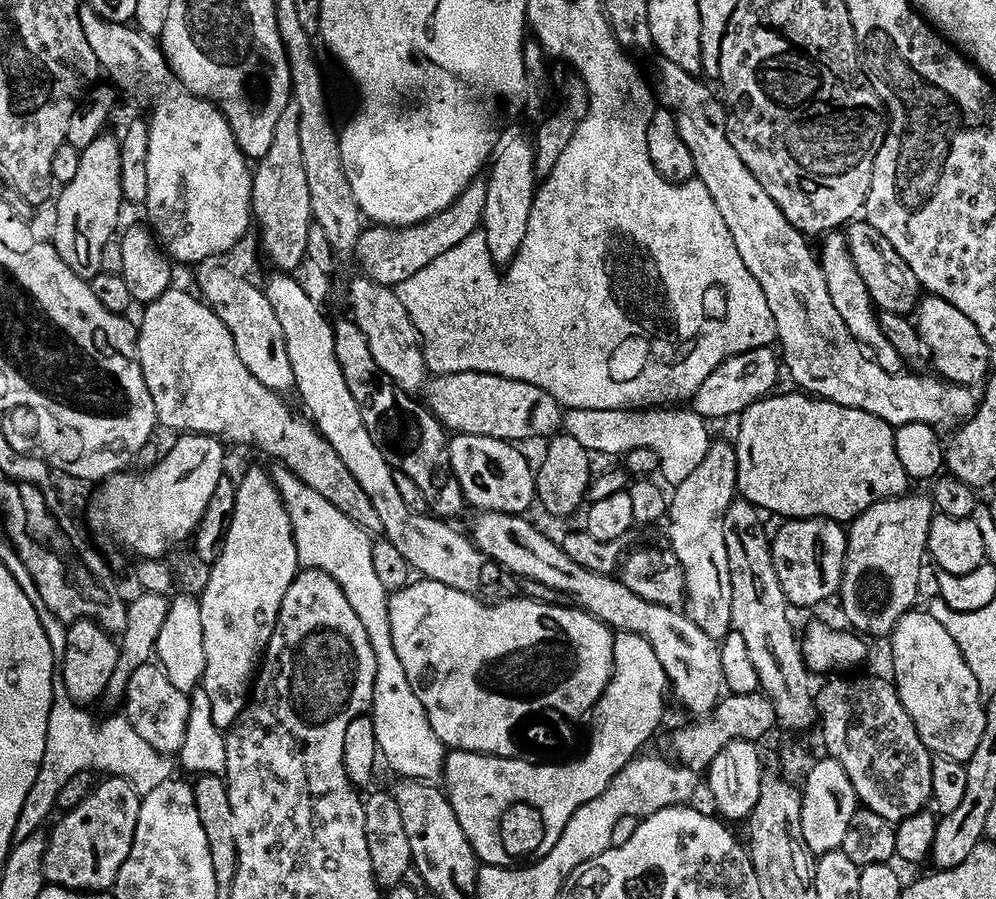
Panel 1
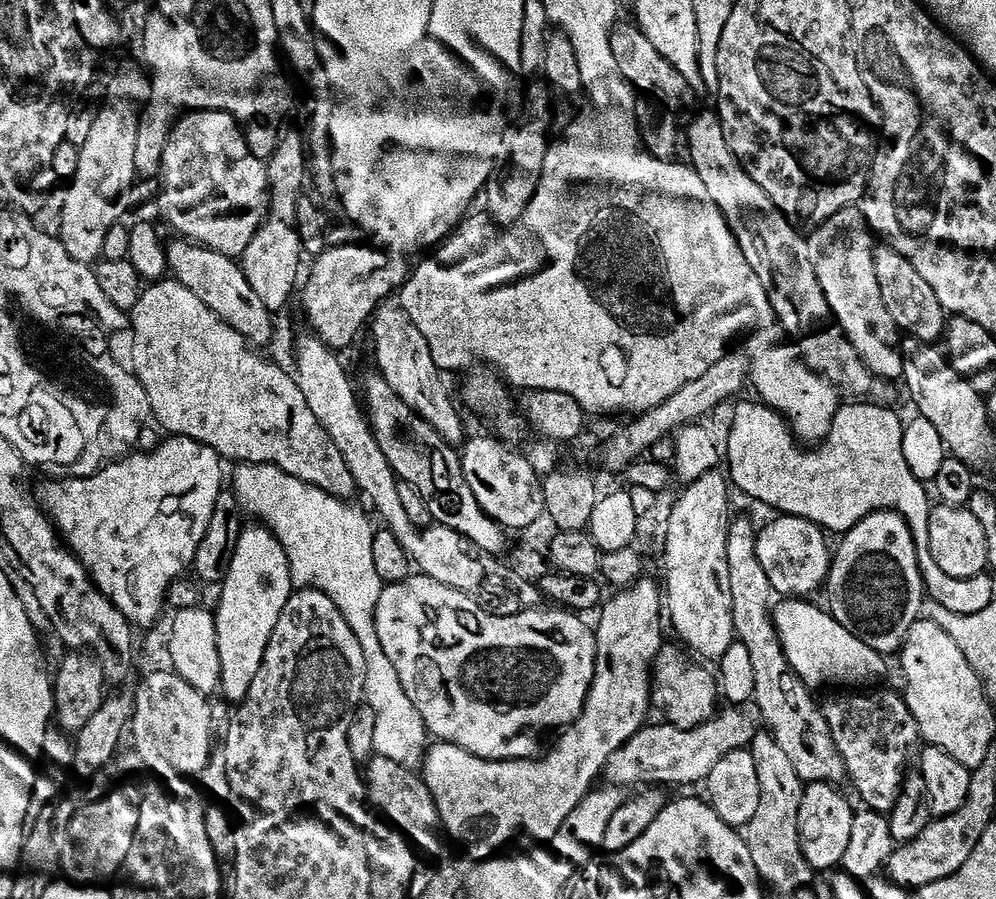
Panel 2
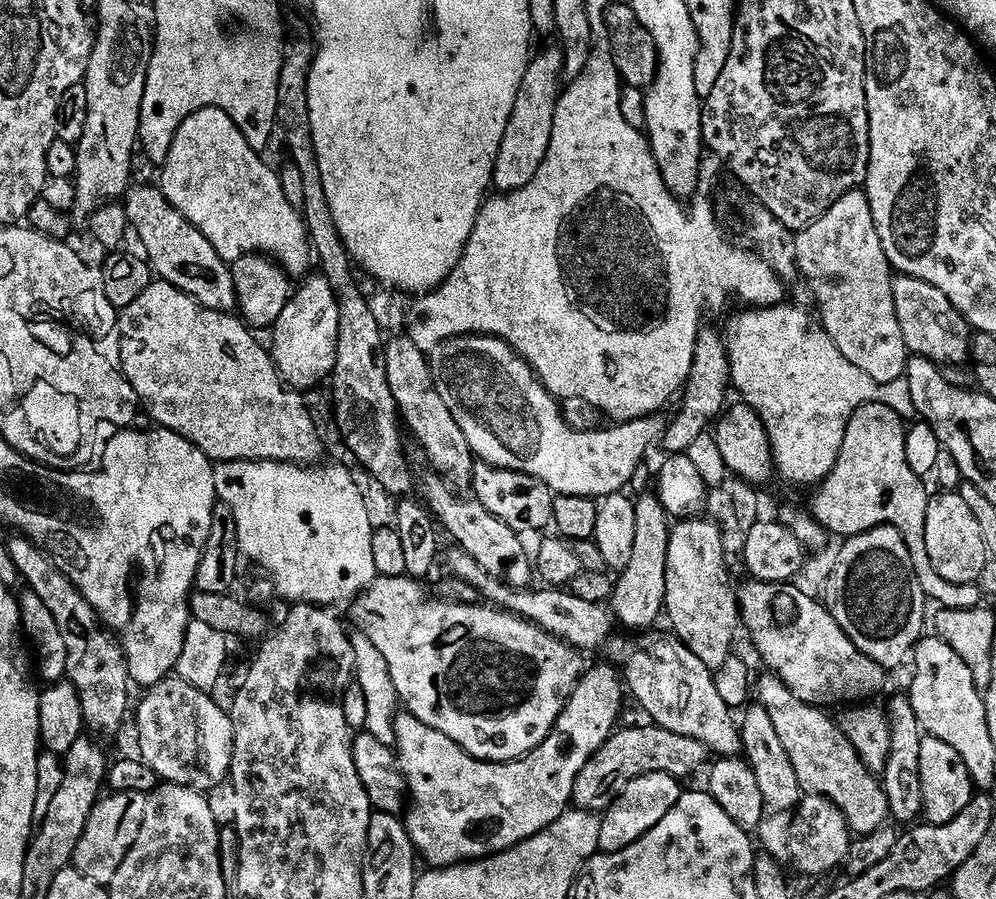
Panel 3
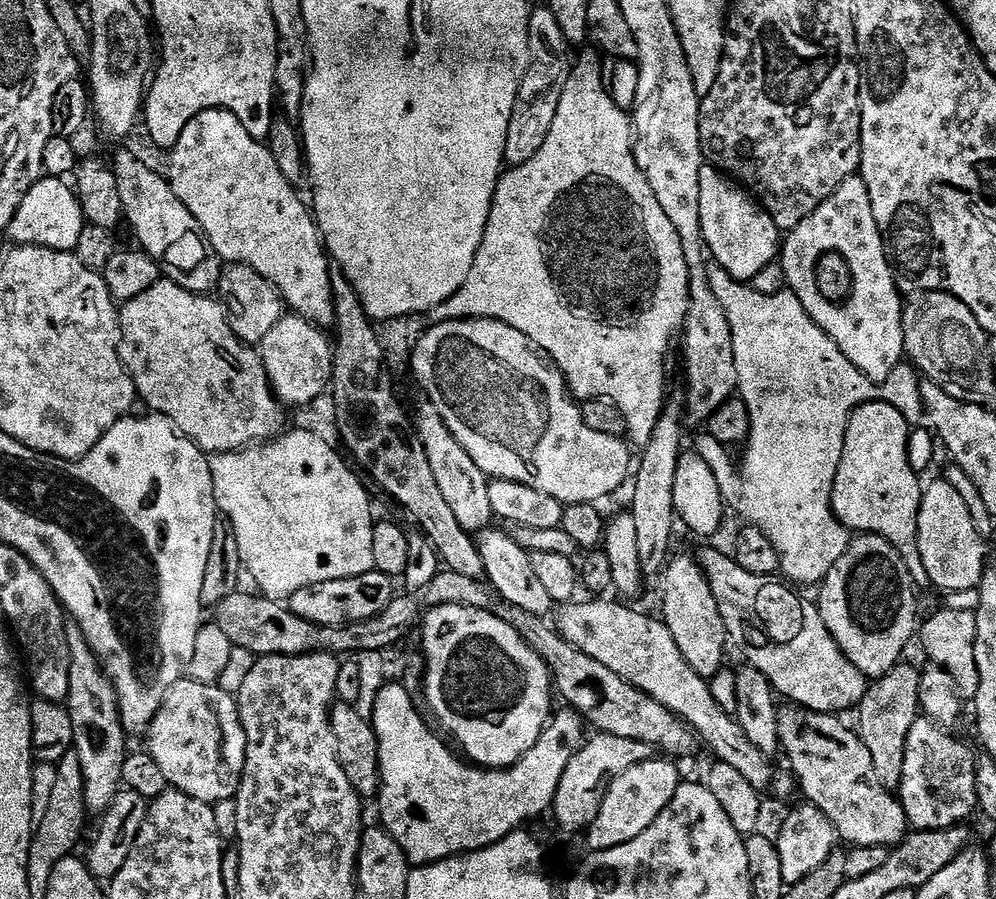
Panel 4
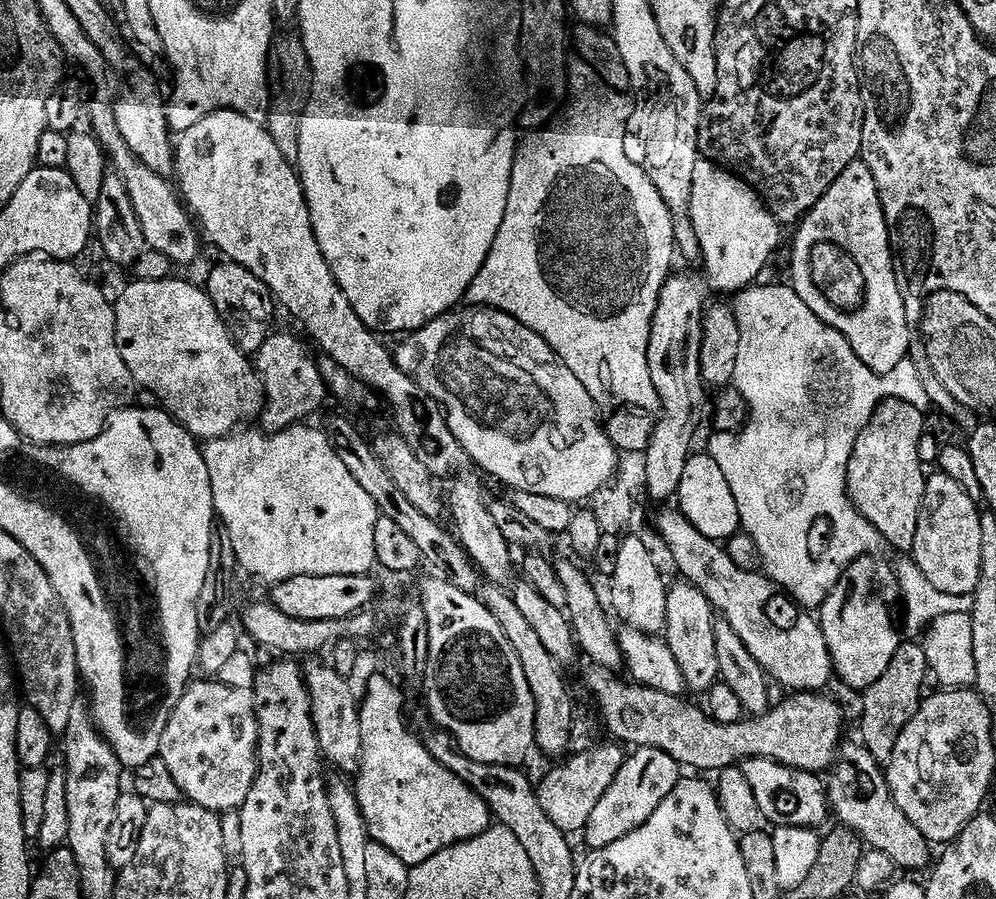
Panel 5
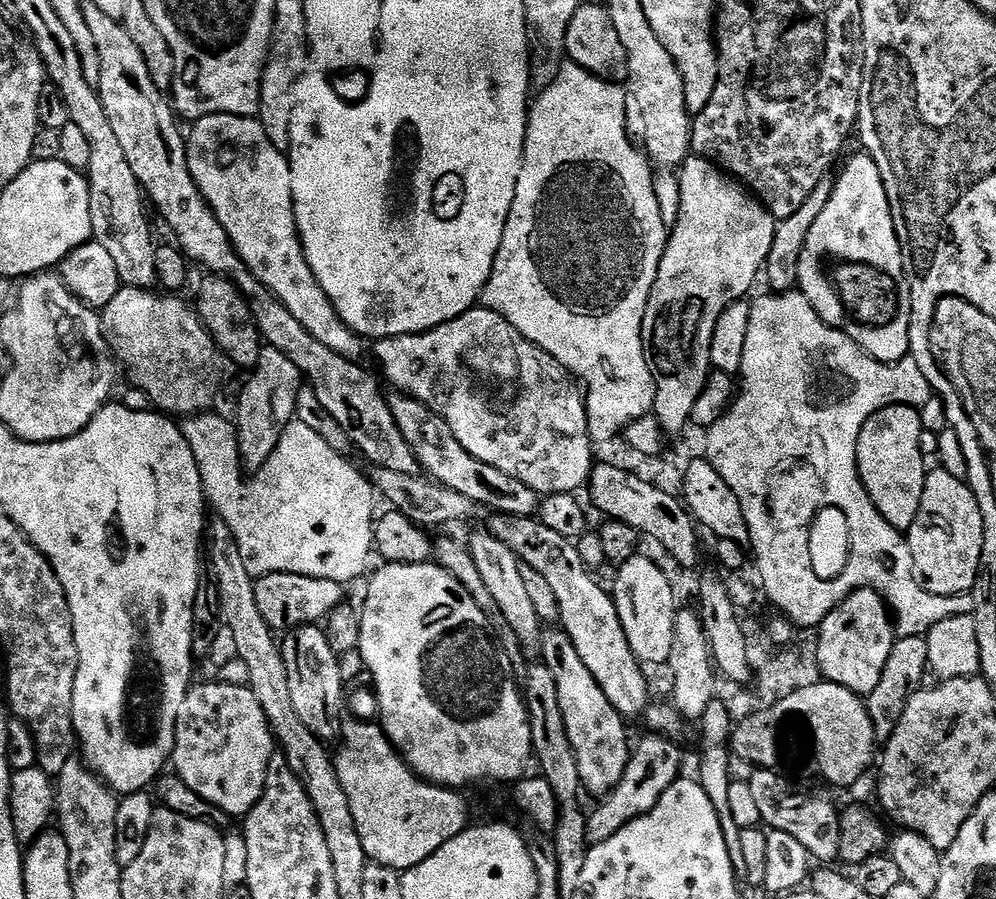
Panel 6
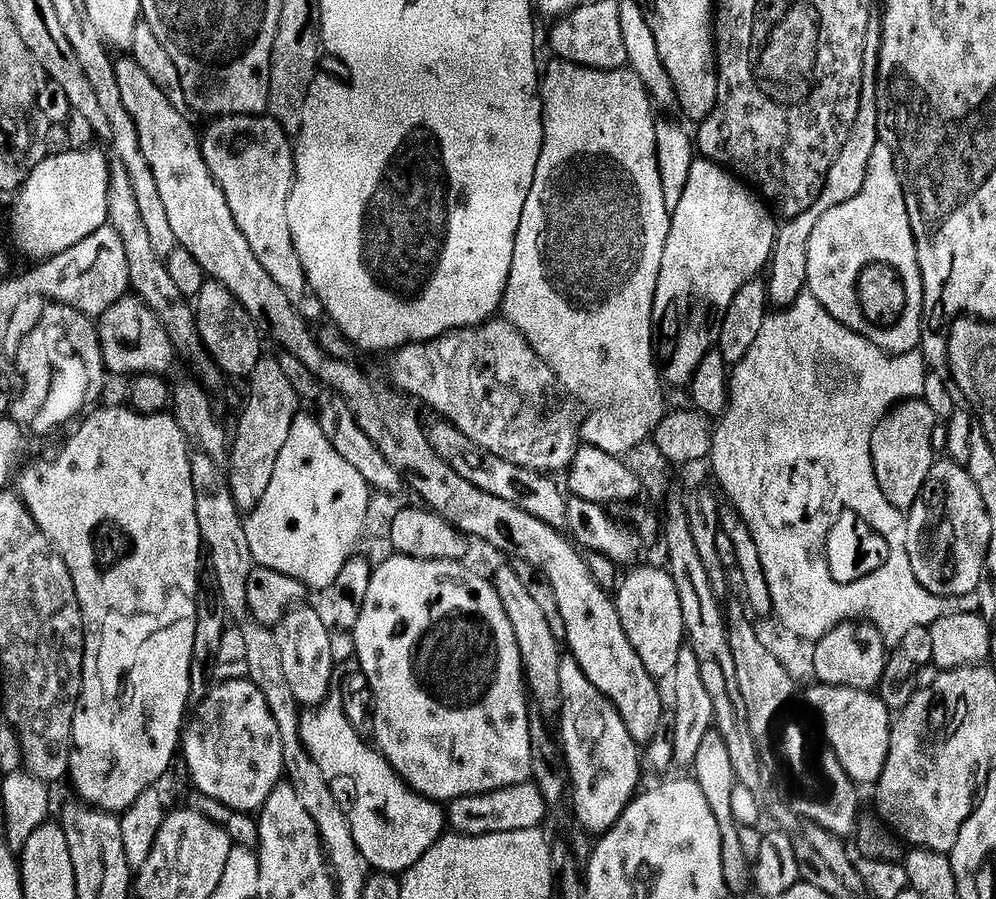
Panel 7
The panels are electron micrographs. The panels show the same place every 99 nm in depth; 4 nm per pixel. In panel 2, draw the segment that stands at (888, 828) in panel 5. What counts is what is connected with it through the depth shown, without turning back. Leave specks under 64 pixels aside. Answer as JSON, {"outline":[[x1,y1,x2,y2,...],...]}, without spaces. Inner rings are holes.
{"outline":[[733,519,726,538,736,640,746,646,750,659,754,661,754,705,760,711,759,719,768,723,767,731,782,746,783,753,790,758,804,782,839,785,840,779,843,781,848,774,842,754,838,754,838,746,834,746,821,705,818,700,816,704,812,697,815,696,813,689,802,683,790,666,776,633,776,624,772,621,774,593,770,578,766,578,766,572,762,570,762,562,758,562,757,531,757,525,752,525,750,521]]}

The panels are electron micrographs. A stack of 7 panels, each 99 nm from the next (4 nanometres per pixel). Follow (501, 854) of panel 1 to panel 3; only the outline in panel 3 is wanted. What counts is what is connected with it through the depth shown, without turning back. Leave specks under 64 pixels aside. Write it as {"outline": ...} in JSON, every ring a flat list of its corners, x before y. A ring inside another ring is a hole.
{"outline":[[655,494,639,497,636,500,636,517,634,518,634,554,630,554,630,562,619,573,619,578,615,581,611,599,610,611,617,621,620,620,628,628,640,628,636,630,648,630,653,627,656,619,661,619,665,611,664,599,666,598,666,554,670,546,670,517,662,506,660,497],[608,664,588,669,591,675,583,688,575,691,576,697,564,716,559,715,559,729,555,735,525,763,508,760,504,764,494,764,491,760,479,760,462,750,458,742,446,738,446,734,426,726,426,722,412,716,411,712,404,710,397,715,394,751,400,760,406,796,410,801,406,808,406,827,417,853,423,859,425,856,432,868,450,868,454,864,483,860,486,856,505,852,507,848,538,835,563,812,569,811,574,782,582,766,586,766,592,755,617,731,624,696,626,700,626,684,617,669,615,672]]}

